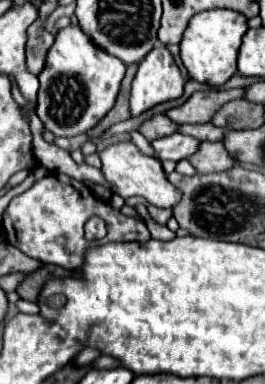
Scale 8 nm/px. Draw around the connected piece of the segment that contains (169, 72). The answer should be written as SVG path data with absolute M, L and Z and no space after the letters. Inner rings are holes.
M156 43L154 49L140 61L138 73L132 81L130 113L140 115L142 111L178 99L184 91L184 77L172 57L172 53Z

